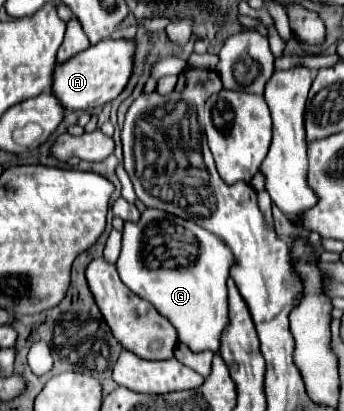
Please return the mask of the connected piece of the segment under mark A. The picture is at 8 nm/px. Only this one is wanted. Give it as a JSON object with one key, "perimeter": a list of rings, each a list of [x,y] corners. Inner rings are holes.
{"perimeter":[[[104,39],[74,55],[54,71],[52,91],[70,111],[86,111],[114,101],[126,87],[134,71],[136,39]]]}

